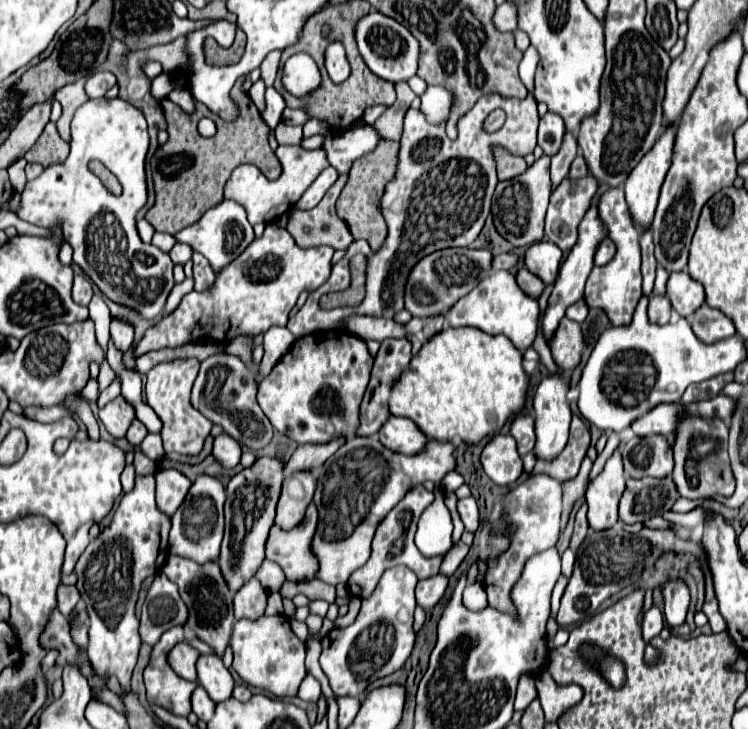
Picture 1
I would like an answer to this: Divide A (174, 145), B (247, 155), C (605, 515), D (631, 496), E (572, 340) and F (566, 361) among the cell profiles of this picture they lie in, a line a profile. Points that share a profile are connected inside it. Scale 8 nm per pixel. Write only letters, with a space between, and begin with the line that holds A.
A B
C
D
E F

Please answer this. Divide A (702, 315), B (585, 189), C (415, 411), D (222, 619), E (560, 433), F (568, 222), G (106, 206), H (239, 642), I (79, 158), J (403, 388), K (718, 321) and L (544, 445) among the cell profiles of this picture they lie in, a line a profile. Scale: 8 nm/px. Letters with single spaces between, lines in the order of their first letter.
A K
B F
C J
D
E L
G I
H

